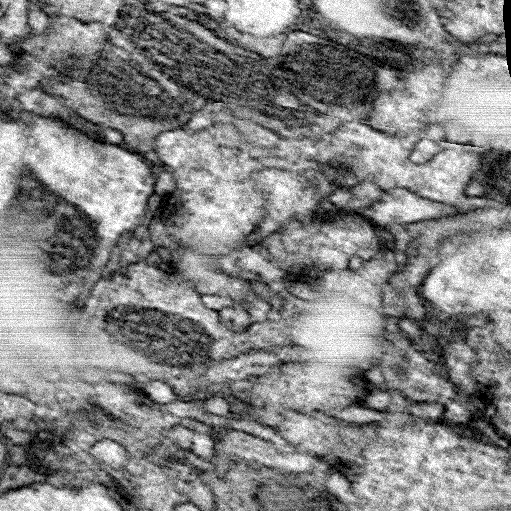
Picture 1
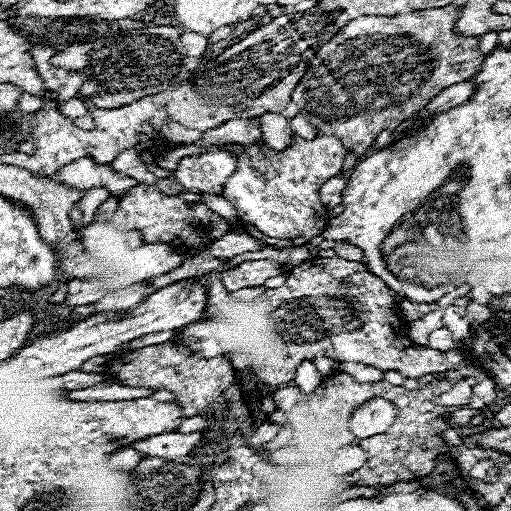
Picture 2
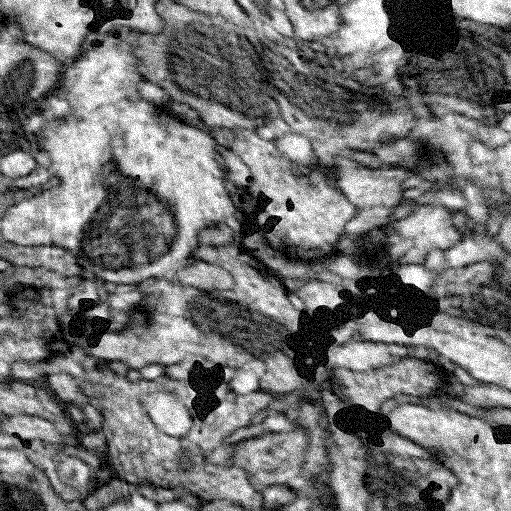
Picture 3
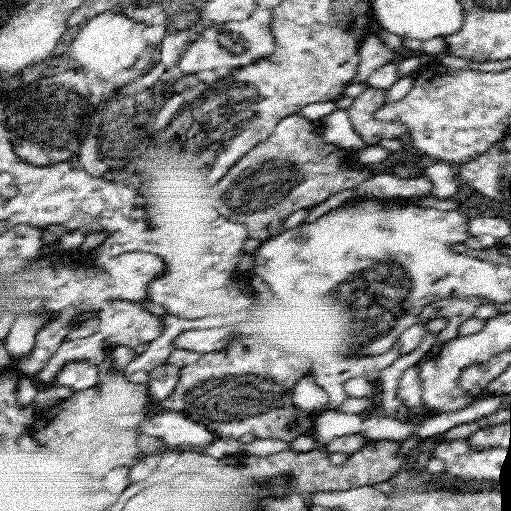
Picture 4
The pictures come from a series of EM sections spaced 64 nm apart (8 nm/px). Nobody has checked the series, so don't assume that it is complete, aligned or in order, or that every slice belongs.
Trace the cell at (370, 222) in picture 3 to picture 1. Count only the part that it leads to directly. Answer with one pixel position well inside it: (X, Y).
(268, 226)

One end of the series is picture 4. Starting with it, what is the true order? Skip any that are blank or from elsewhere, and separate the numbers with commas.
4, 1, 2, 3

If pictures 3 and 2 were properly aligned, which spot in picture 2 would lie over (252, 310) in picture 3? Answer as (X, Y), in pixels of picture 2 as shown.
(314, 298)

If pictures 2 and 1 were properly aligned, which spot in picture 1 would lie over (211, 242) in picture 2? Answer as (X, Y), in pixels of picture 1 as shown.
(282, 263)

